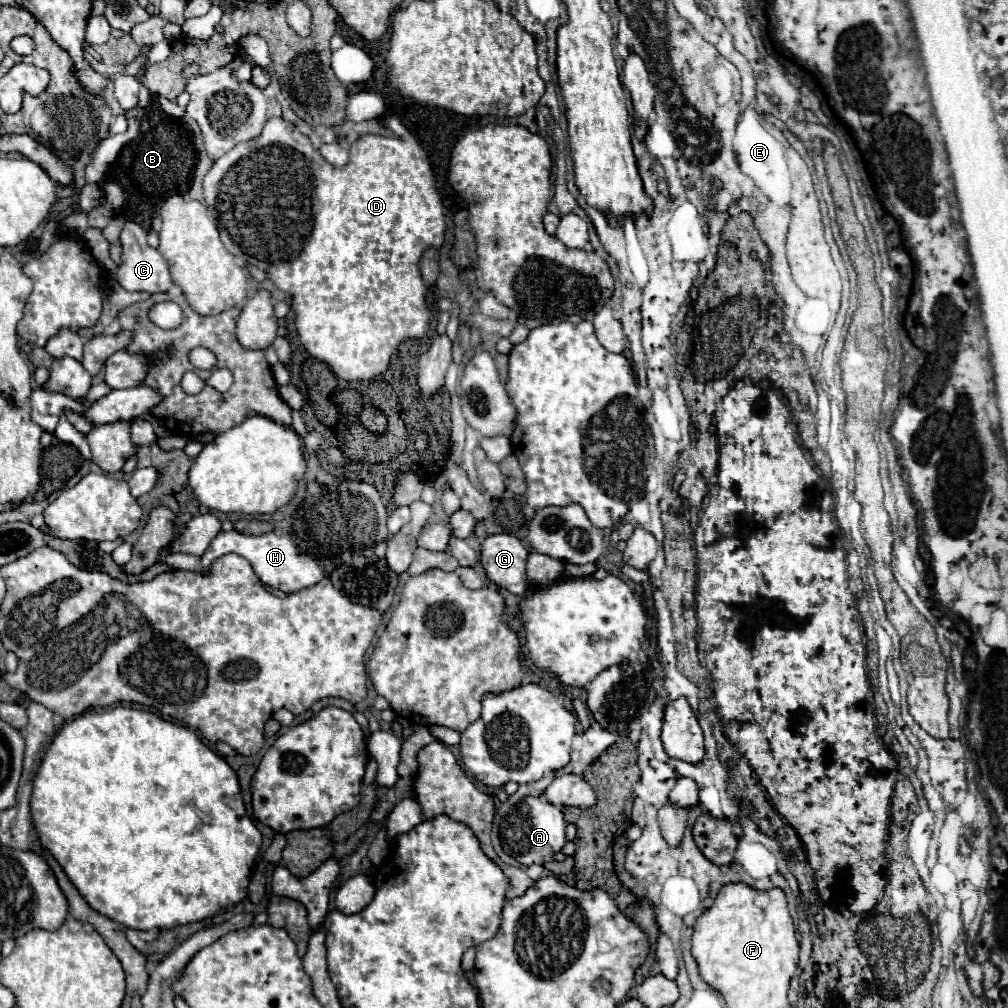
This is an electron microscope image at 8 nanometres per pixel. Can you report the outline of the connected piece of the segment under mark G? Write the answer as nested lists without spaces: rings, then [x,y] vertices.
[[[511,534],[487,536],[481,544],[481,564],[487,578],[519,596],[533,592],[525,578],[527,554],[525,546]]]

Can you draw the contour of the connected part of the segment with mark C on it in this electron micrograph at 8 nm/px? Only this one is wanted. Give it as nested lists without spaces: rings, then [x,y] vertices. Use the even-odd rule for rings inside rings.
[[[127,222],[121,230],[121,248],[123,248],[123,264],[117,268],[117,276],[115,280],[129,292],[167,292],[173,286],[169,268],[165,258],[161,256],[161,252],[157,252],[155,248],[151,248],[147,244],[147,232],[135,224],[135,222]]]

